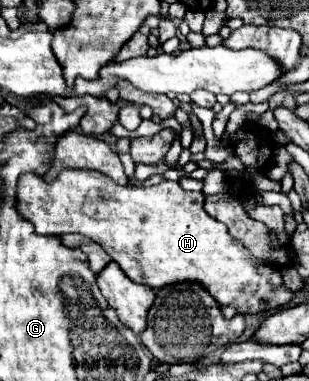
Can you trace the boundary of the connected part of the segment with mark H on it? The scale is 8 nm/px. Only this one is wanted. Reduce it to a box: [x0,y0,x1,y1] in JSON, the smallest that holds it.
[17,168,293,318]

